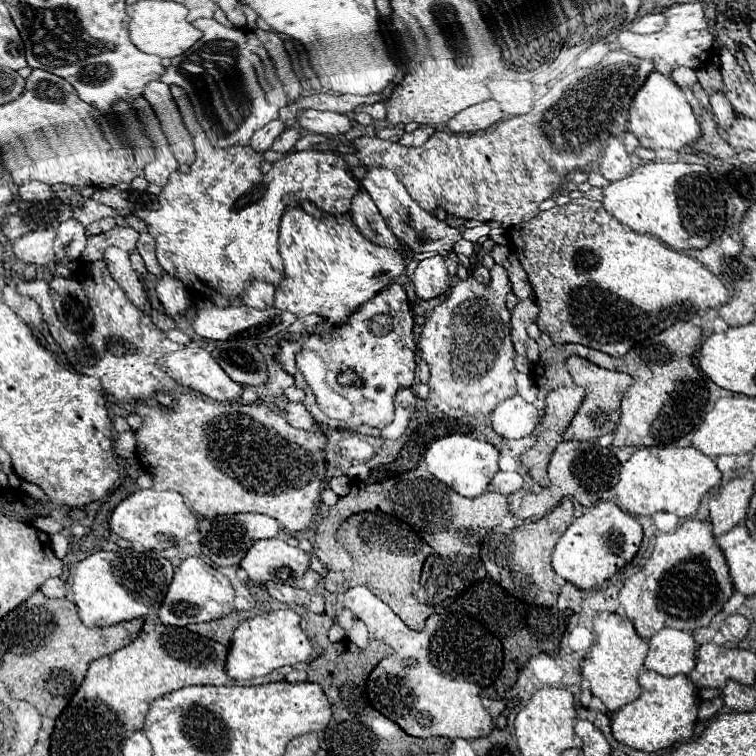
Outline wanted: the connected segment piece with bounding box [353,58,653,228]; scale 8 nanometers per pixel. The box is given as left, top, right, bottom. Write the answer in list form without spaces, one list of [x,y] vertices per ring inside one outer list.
[[[633,58],[627,64],[613,64],[605,68],[581,70],[577,76],[561,78],[551,90],[549,96],[557,100],[553,108],[533,108],[529,114],[513,116],[497,122],[493,130],[483,134],[447,134],[437,130],[423,146],[405,148],[399,142],[381,140],[377,136],[359,136],[353,140],[357,158],[363,166],[385,166],[393,170],[405,184],[411,198],[427,212],[443,208],[447,214],[459,218],[475,218],[481,222],[501,222],[505,228],[529,222],[539,214],[539,204],[555,194],[561,186],[561,174],[587,168],[593,164],[605,140],[609,136],[623,138],[627,132],[629,106],[635,92],[641,88],[645,78],[653,72],[653,62],[643,58]]]

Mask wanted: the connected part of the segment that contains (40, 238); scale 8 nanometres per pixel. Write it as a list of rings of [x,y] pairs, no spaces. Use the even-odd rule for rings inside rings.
[[[49,228],[27,232],[25,236],[13,242],[13,252],[21,262],[43,266],[55,260],[53,240],[55,240],[55,230],[49,230]]]

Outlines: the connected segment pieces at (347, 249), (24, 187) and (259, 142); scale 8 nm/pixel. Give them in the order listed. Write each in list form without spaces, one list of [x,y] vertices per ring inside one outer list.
[[[291,206],[283,214],[281,234],[279,234],[279,252],[285,266],[285,278],[277,286],[275,306],[293,312],[299,318],[307,314],[319,314],[333,324],[343,324],[345,320],[349,320],[349,316],[361,304],[371,300],[379,290],[393,284],[399,278],[399,274],[405,270],[405,258],[397,250],[379,246],[367,240],[349,216],[343,216],[343,220],[337,218],[335,228],[333,228],[333,224],[327,222],[325,218],[313,218],[309,212],[303,210],[303,206]]]
[[[25,182],[19,186],[19,196],[27,200],[49,200],[53,196],[53,190],[43,182]]]
[[[281,120],[269,122],[267,126],[263,126],[261,130],[257,130],[257,132],[253,134],[253,138],[251,138],[251,148],[253,148],[255,152],[265,152],[265,150],[269,150],[271,144],[273,144],[273,140],[275,140],[283,130],[285,130],[285,124],[283,124]]]

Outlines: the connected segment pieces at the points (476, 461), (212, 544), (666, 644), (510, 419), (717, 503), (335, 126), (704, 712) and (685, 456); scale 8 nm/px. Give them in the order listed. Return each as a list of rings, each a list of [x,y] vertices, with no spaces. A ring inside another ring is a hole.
[[[451,434],[451,436],[439,438],[425,452],[425,462],[429,472],[437,480],[441,480],[443,484],[451,486],[455,492],[467,498],[475,498],[487,490],[491,478],[497,472],[497,458],[499,458],[499,452],[493,444],[469,438],[465,434]]]
[[[231,514],[231,516],[217,516],[205,518],[199,522],[201,532],[201,552],[215,564],[215,566],[233,566],[243,560],[247,550],[261,538],[273,538],[279,534],[279,522],[265,514]]]
[[[661,628],[649,640],[649,654],[645,668],[655,670],[661,676],[689,674],[695,668],[697,644],[689,632],[675,628]]]
[[[511,396],[503,400],[491,414],[493,430],[505,438],[529,436],[537,422],[539,412],[533,404],[527,404],[521,396]]]
[[[733,478],[713,490],[709,498],[709,512],[715,536],[729,532],[745,520],[753,492],[753,480],[749,478]]]
[[[303,110],[299,116],[299,124],[315,134],[345,134],[351,128],[351,120],[345,114],[337,112],[319,112],[319,110]]]
[[[715,696],[711,700],[705,700],[705,702],[699,704],[699,718],[701,720],[707,720],[707,718],[715,716],[721,708],[723,708],[723,698],[721,696]]]
[[[651,446],[651,448],[637,448],[637,452],[621,466],[621,474],[619,474],[619,482],[615,484],[615,494],[617,500],[621,502],[623,508],[627,508],[631,514],[635,516],[651,516],[655,512],[673,512],[679,518],[691,518],[699,504],[701,498],[713,488],[721,484],[721,472],[715,466],[715,462],[705,456],[703,452],[699,452],[697,448],[689,446],[689,448],[673,448],[673,446]]]

